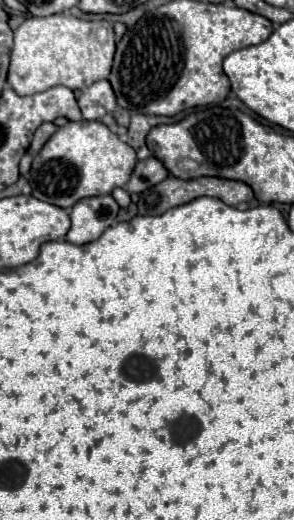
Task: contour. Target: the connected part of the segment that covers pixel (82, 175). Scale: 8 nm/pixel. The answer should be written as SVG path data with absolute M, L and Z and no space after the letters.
M87 120L67 122L65 126L57 128L57 132L47 140L47 144L41 148L41 152L33 158L29 184L31 184L33 196L37 200L49 202L59 208L71 208L83 198L103 196L103 194L111 194L115 188L123 188L133 172L135 160L137 160L135 150L129 144L125 144L123 140L119 140L119 136L113 134L103 122L87 122Z

